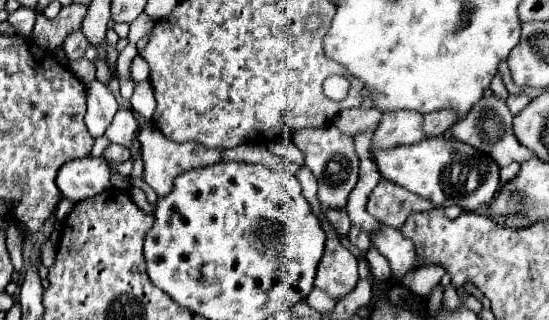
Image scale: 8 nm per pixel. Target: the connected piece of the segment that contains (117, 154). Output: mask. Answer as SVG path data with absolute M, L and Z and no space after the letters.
M110 144L108 148L106 148L106 152L104 152L104 158L108 160L108 162L124 162L124 160L128 160L130 158L130 150L126 148L126 146L122 146L122 144Z

